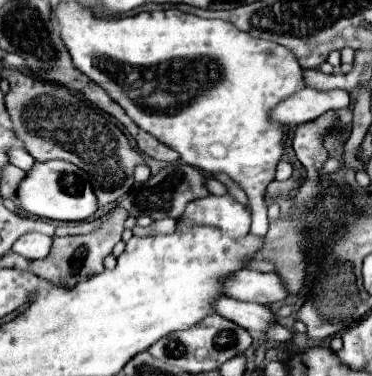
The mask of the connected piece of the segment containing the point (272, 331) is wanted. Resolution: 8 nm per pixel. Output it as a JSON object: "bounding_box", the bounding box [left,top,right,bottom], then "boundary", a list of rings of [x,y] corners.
{"bounding_box":[266,324,295,342],"boundary":[[[276,324],[269,329],[266,335],[270,340],[287,342],[294,338],[295,333],[292,330],[286,329],[283,326]]]}

